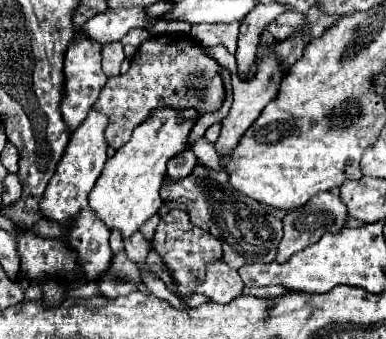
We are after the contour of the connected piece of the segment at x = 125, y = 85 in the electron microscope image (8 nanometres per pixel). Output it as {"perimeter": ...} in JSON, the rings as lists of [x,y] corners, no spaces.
{"perimeter":[[[189,34],[151,36],[131,58],[129,72],[109,78],[101,90],[99,100],[95,102],[95,108],[109,116],[109,126],[105,130],[107,144],[121,148],[125,142],[129,142],[131,132],[155,110],[197,110],[199,116],[205,112],[217,112],[225,100],[219,68],[221,64],[211,58],[205,48],[197,44],[197,40]]]}

